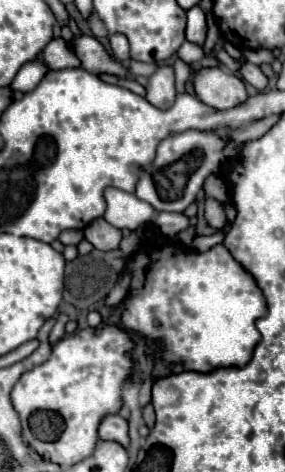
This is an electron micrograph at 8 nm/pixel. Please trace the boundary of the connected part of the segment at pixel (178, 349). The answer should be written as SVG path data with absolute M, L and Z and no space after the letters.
M164 243L164 257L152 257L146 251L140 257L132 257L126 271L132 275L132 285L128 299L122 303L122 327L162 341L166 347L162 351L164 361L182 361L186 369L206 373L218 367L244 367L252 359L254 347L260 341L254 323L266 315L266 299L254 279L250 279L250 273L238 267L224 245L216 245L206 253L190 253Z

